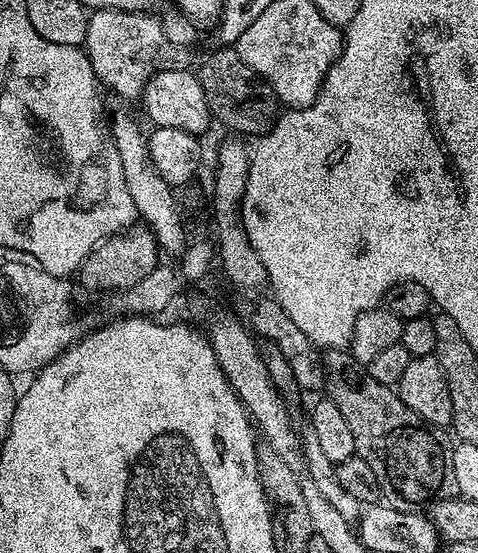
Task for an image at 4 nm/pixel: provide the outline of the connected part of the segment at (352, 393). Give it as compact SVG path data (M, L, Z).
M326 349L323 354L324 369L327 374L328 401L334 402L347 419L347 425L351 427L351 433L355 439L356 457L367 460L367 465L375 471L375 476L382 487L394 490L409 508L421 508L421 505L438 502L441 498L451 498L458 493L455 478L455 464L453 463L454 443L449 443L450 435L444 429L433 426L430 422L424 422L418 414L411 412L407 404L391 386L379 384L368 372L356 374L353 370L345 370L345 365L350 365L351 358L344 349Z

